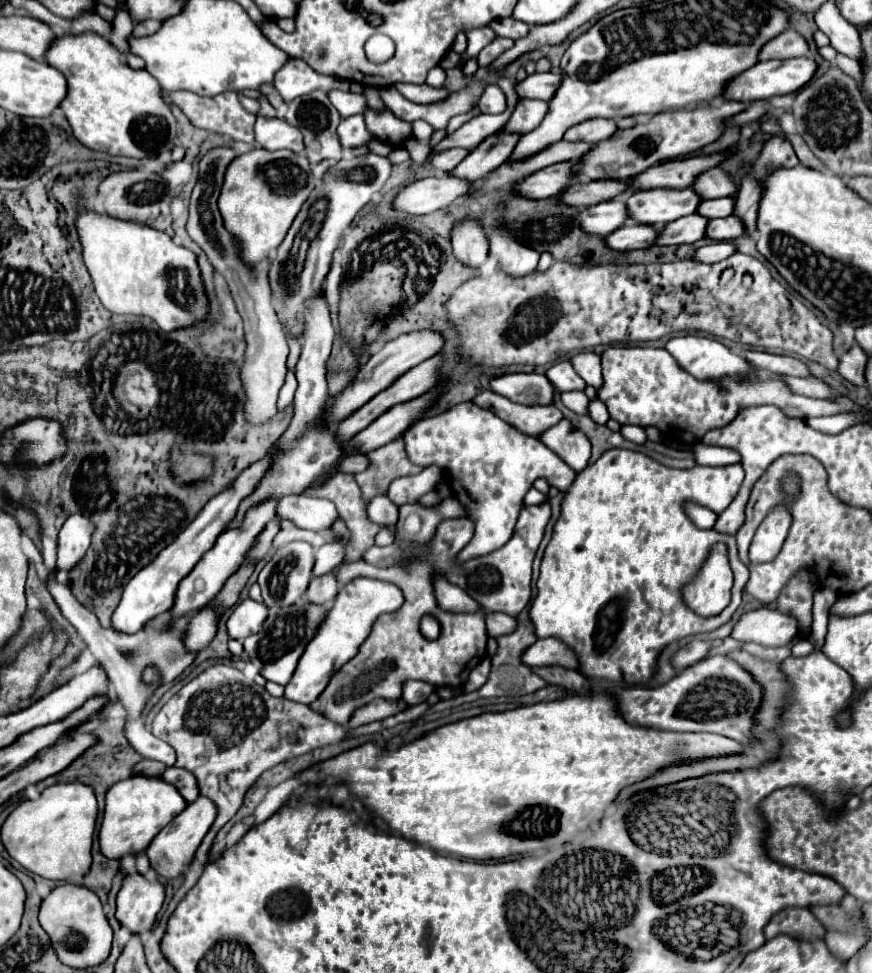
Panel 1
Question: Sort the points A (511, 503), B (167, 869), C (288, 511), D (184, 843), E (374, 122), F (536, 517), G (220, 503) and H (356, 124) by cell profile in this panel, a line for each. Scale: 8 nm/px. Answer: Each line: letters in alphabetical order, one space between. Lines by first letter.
A
B D
C
E
F
G
H

